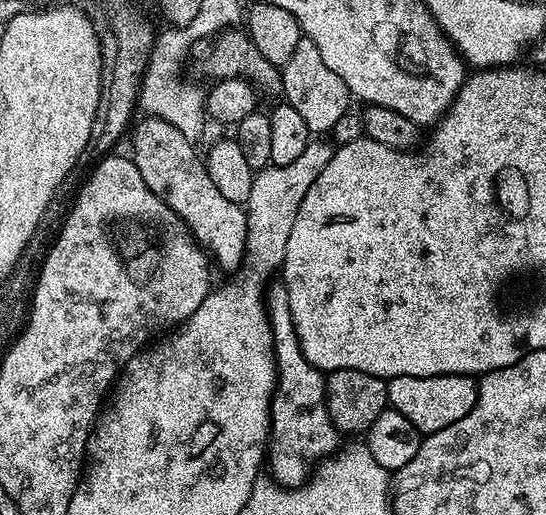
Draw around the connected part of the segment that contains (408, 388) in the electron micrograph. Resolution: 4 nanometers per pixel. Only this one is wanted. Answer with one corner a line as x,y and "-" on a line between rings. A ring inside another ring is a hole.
392,376
386,380
386,402
423,434
439,432
476,406
478,386
473,376

